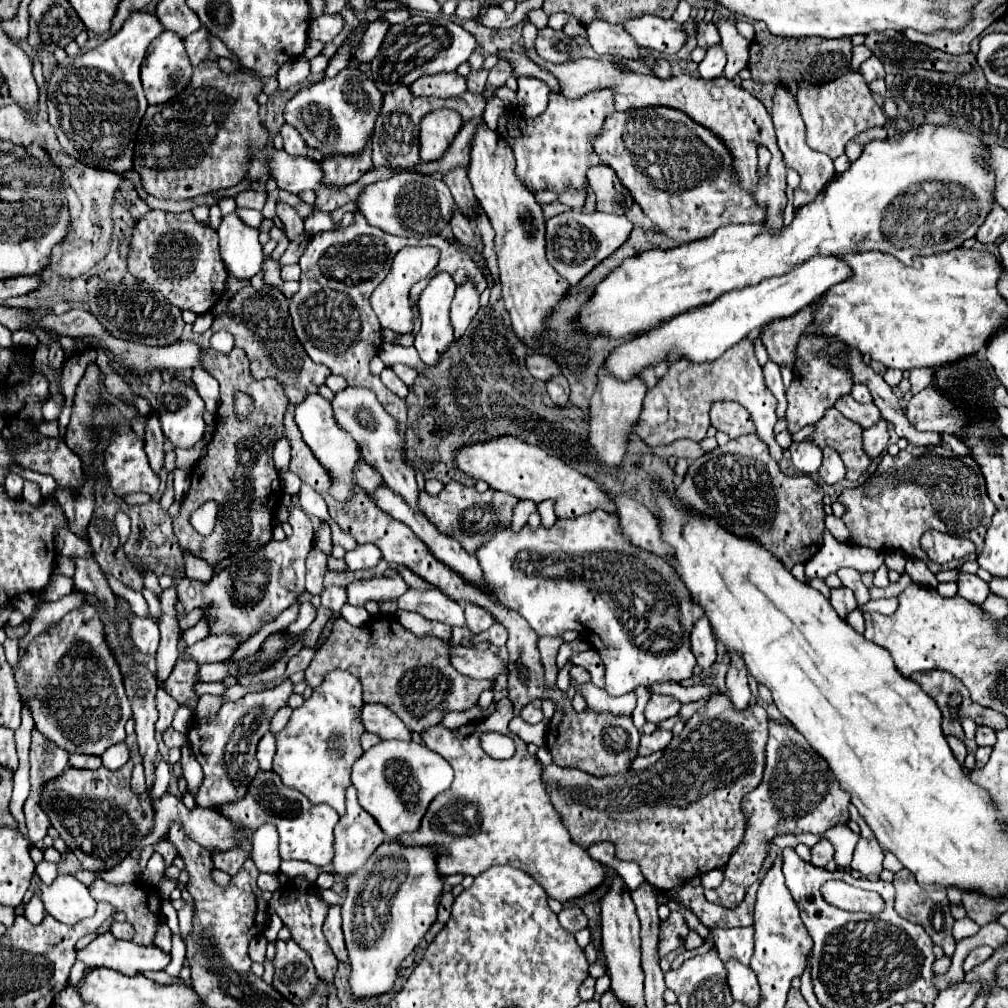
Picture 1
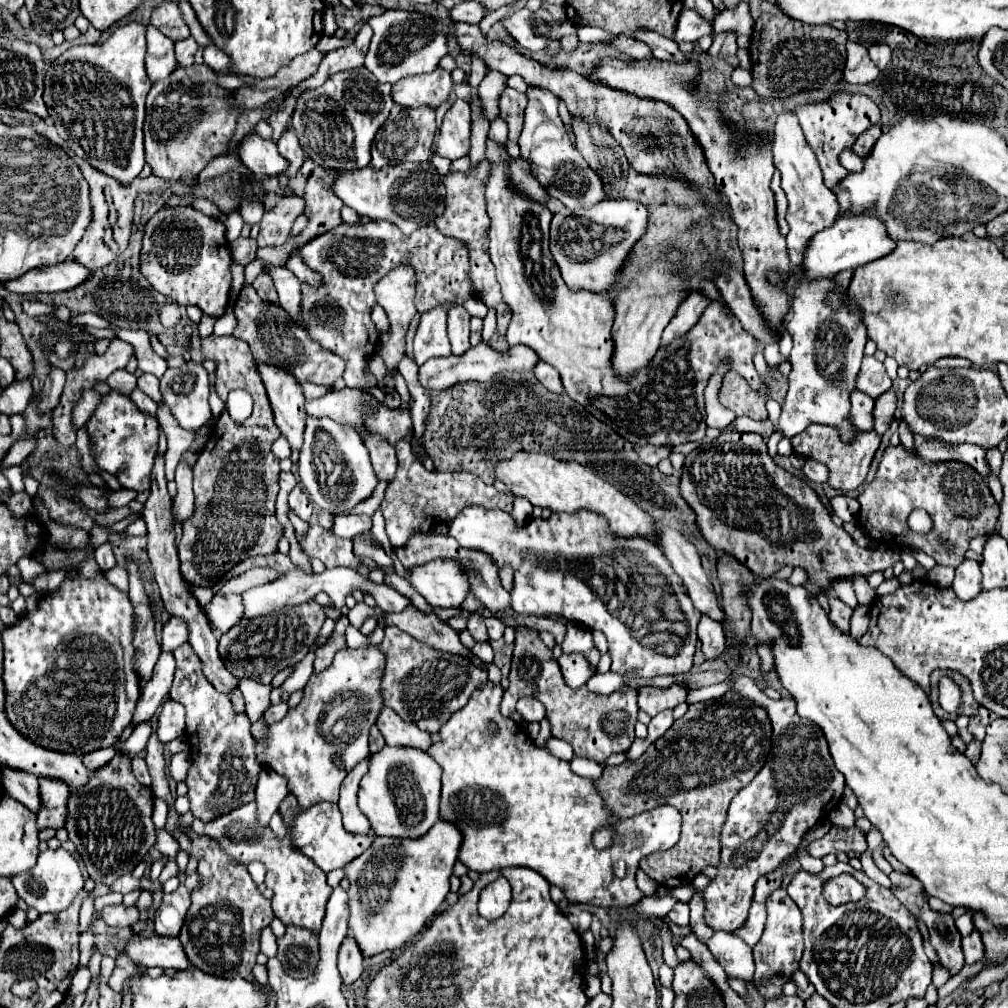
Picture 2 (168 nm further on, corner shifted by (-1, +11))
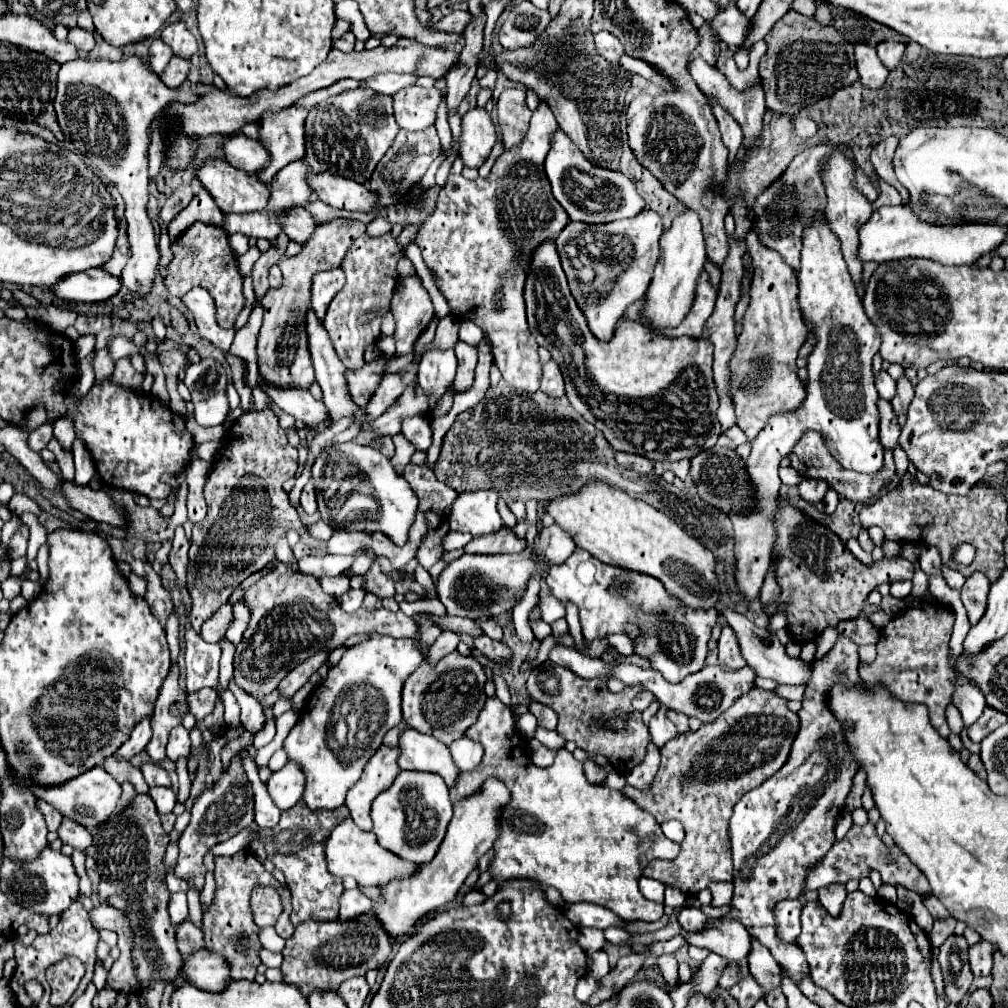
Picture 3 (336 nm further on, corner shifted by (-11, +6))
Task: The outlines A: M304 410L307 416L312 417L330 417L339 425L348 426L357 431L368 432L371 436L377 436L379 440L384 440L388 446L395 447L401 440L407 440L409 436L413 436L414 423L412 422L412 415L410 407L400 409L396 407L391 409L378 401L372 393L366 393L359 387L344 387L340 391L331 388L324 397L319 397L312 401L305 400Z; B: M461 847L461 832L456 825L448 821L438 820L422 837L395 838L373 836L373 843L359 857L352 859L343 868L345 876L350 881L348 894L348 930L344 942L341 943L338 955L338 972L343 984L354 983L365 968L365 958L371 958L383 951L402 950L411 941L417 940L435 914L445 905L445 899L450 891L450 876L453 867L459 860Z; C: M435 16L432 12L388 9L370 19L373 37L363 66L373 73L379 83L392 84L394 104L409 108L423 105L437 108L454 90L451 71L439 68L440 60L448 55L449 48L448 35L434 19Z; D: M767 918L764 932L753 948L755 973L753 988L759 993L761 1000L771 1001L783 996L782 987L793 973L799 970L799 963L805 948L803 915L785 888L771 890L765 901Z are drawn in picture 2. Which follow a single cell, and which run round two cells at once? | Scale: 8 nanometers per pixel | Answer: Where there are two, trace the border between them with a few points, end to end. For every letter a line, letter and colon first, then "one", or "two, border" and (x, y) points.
A: one
B: two, border (349, 934), (357, 945), (365, 957)
C: two, border (438, 68), (429, 72), (404, 76), (392, 85)
D: one

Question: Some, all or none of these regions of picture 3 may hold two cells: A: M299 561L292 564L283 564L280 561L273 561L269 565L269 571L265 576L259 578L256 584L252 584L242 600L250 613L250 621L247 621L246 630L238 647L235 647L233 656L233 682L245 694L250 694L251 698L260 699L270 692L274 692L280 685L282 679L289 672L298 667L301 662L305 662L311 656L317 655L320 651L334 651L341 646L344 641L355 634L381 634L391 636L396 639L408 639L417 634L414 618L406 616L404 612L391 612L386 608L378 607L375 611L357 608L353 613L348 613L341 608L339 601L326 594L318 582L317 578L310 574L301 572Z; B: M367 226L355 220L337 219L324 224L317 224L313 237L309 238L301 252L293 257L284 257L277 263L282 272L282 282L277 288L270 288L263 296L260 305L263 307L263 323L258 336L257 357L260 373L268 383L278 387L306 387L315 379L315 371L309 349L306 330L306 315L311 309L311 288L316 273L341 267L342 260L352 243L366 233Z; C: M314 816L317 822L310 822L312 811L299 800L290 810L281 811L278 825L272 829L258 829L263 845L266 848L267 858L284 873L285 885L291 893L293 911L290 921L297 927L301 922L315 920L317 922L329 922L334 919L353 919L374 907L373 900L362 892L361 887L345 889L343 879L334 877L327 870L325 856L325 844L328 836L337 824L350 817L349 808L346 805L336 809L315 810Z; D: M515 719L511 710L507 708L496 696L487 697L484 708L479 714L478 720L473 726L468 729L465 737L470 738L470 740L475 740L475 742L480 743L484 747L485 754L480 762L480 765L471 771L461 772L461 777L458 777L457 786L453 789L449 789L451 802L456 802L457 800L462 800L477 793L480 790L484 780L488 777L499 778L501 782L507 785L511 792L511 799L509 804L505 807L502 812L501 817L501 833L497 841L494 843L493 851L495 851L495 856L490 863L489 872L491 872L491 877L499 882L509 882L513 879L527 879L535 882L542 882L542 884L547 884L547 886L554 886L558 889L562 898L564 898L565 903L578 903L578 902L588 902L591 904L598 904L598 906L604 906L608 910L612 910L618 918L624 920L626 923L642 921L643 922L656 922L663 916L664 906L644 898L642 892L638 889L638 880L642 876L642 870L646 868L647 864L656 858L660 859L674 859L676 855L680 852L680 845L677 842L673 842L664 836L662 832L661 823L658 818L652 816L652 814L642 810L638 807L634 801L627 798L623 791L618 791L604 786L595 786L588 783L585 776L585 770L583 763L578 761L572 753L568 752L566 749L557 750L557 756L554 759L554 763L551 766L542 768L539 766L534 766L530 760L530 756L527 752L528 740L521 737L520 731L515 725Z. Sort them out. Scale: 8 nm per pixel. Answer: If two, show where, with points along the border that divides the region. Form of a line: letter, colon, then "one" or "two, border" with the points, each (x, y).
A: one
B: one
C: two, border (345, 889), (338, 898), (339, 918)
D: one

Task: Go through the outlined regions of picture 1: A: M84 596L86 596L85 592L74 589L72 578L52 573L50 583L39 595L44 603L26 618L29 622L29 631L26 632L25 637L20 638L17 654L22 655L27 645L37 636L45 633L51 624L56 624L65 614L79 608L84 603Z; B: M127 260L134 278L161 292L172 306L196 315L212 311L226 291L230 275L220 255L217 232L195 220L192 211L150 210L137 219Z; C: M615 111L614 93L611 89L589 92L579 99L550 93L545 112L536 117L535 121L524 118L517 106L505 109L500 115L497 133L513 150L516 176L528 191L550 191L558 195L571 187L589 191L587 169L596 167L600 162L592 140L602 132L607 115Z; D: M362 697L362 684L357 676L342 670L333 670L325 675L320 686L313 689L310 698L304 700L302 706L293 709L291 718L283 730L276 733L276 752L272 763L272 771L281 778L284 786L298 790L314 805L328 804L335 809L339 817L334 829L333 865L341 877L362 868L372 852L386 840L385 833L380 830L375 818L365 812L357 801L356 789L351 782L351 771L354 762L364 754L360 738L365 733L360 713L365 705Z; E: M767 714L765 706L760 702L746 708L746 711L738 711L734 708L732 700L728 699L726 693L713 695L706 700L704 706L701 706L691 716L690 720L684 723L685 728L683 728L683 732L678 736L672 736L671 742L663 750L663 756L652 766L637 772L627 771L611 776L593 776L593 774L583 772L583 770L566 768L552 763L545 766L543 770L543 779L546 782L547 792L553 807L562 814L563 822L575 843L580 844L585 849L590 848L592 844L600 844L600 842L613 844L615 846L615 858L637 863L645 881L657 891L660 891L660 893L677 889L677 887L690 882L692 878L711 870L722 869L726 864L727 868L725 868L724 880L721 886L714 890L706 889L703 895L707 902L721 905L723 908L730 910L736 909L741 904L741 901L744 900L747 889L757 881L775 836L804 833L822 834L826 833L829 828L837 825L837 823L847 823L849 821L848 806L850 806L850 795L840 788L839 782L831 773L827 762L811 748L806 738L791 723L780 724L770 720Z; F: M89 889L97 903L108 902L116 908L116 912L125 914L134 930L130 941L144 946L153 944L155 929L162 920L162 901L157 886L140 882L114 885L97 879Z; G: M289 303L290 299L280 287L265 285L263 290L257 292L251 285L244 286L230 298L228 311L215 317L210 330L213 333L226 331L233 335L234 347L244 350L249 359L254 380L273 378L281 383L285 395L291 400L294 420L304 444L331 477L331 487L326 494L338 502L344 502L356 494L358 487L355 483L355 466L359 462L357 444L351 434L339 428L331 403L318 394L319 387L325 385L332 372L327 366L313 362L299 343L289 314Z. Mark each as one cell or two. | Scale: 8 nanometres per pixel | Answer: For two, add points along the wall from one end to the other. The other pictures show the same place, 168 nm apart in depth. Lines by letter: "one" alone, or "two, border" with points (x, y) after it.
A: two, border (73, 588), (69, 593), (56, 600), (44, 601)
B: one
C: one
D: two, border (351, 784), (345, 790), (345, 808), (344, 812), (340, 815)
E: two, border (769, 719), (762, 775), (759, 783), (741, 801), (745, 830), (726, 864)
F: one
G: two, border (317, 393), (307, 395), (292, 406)

